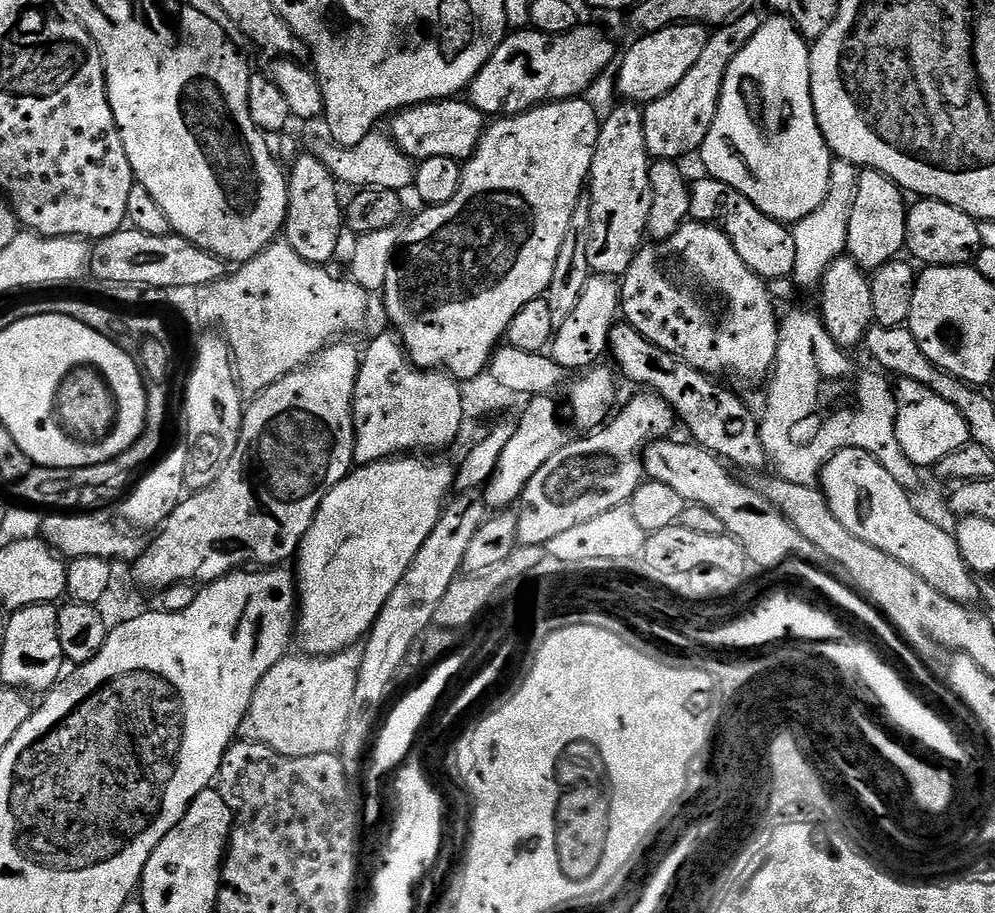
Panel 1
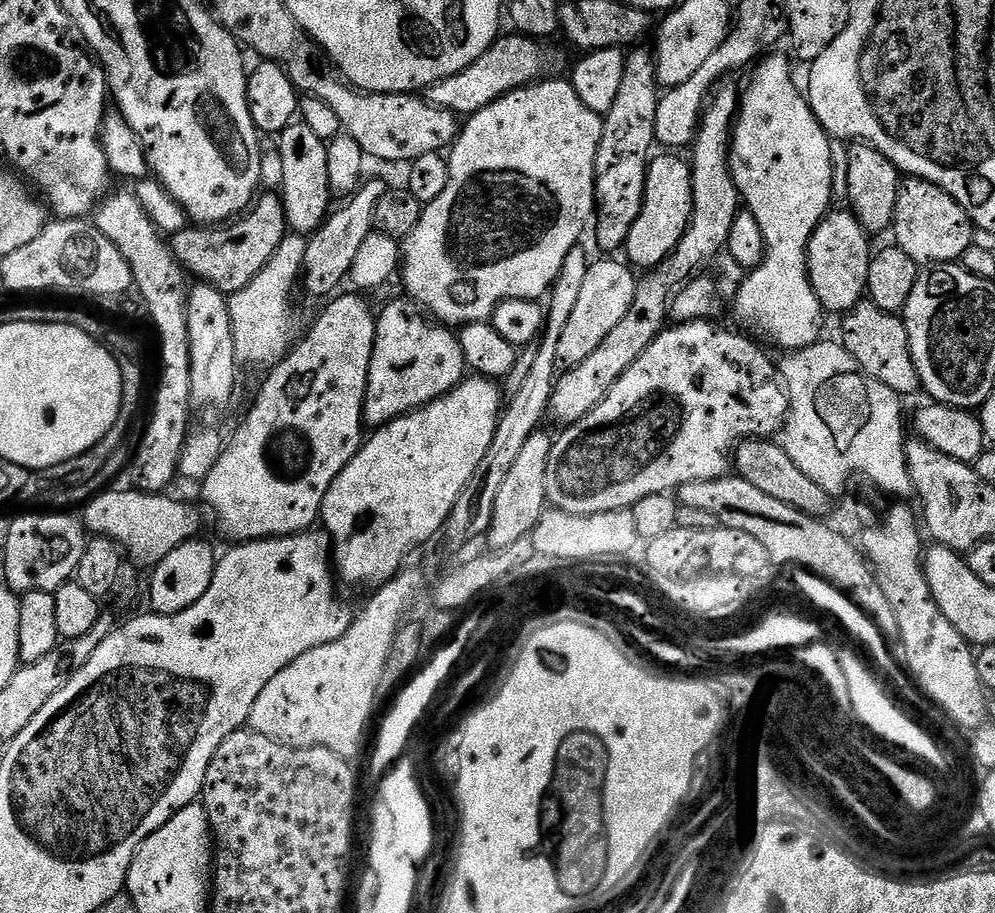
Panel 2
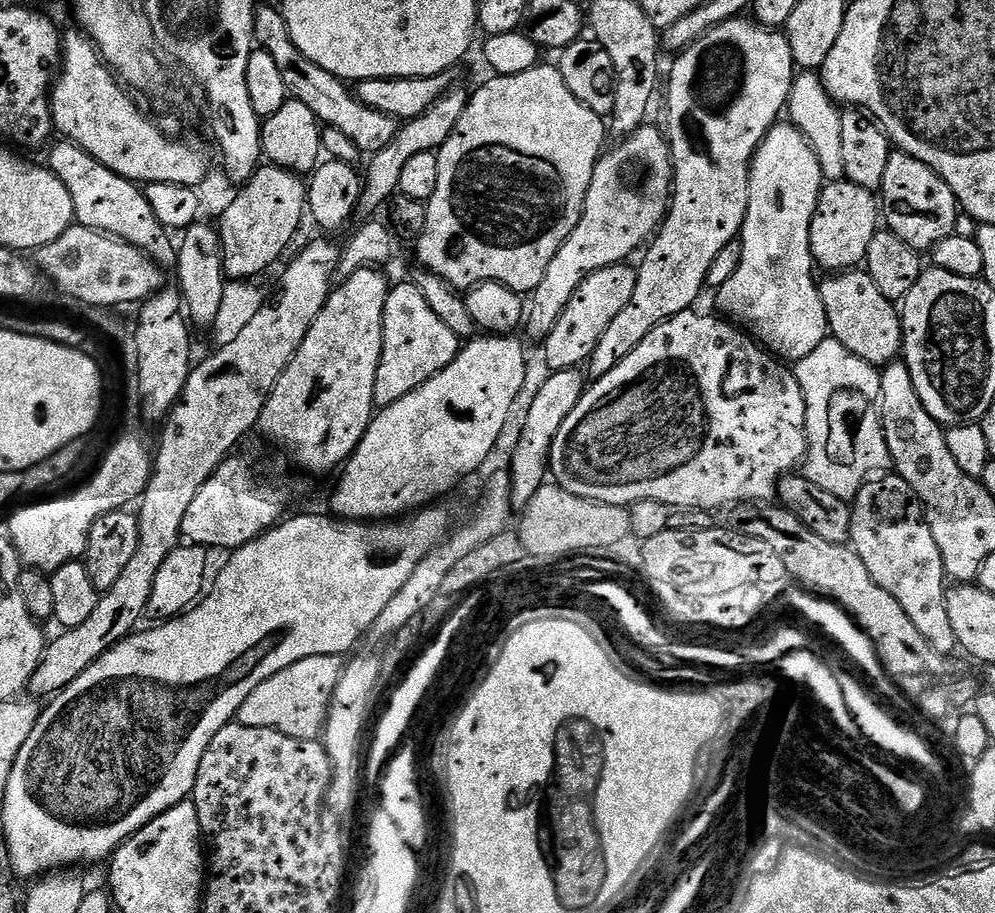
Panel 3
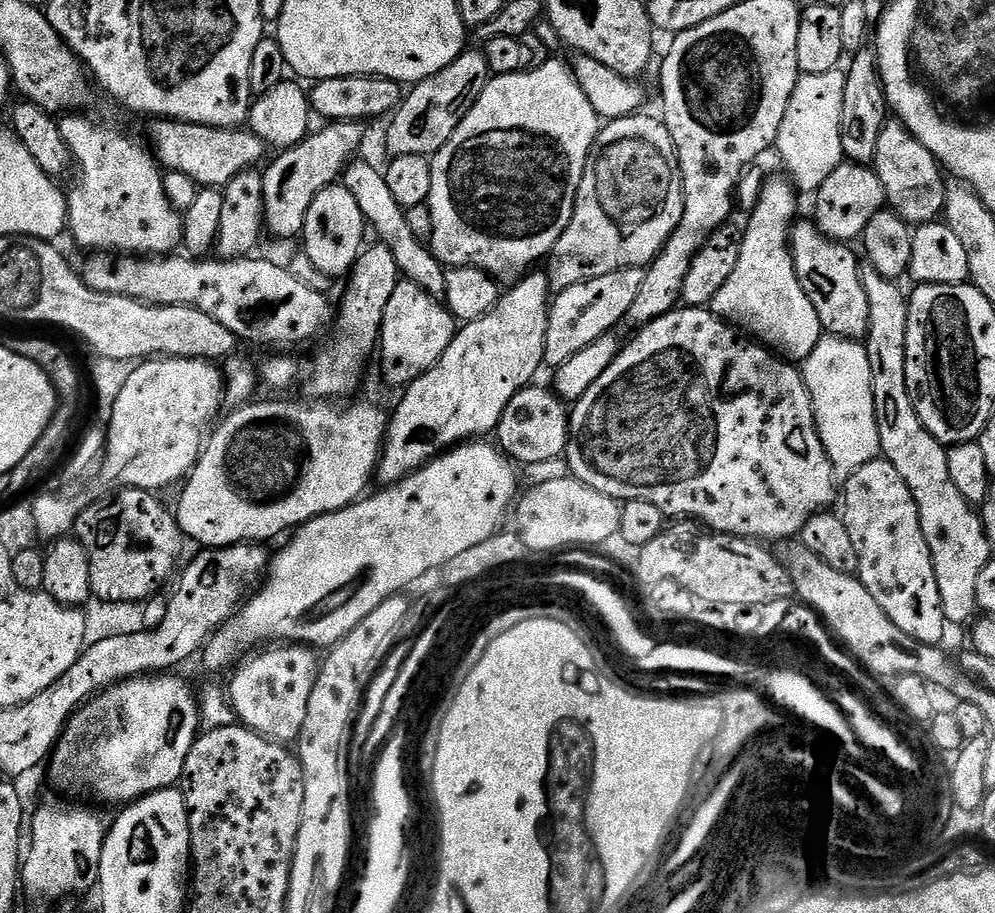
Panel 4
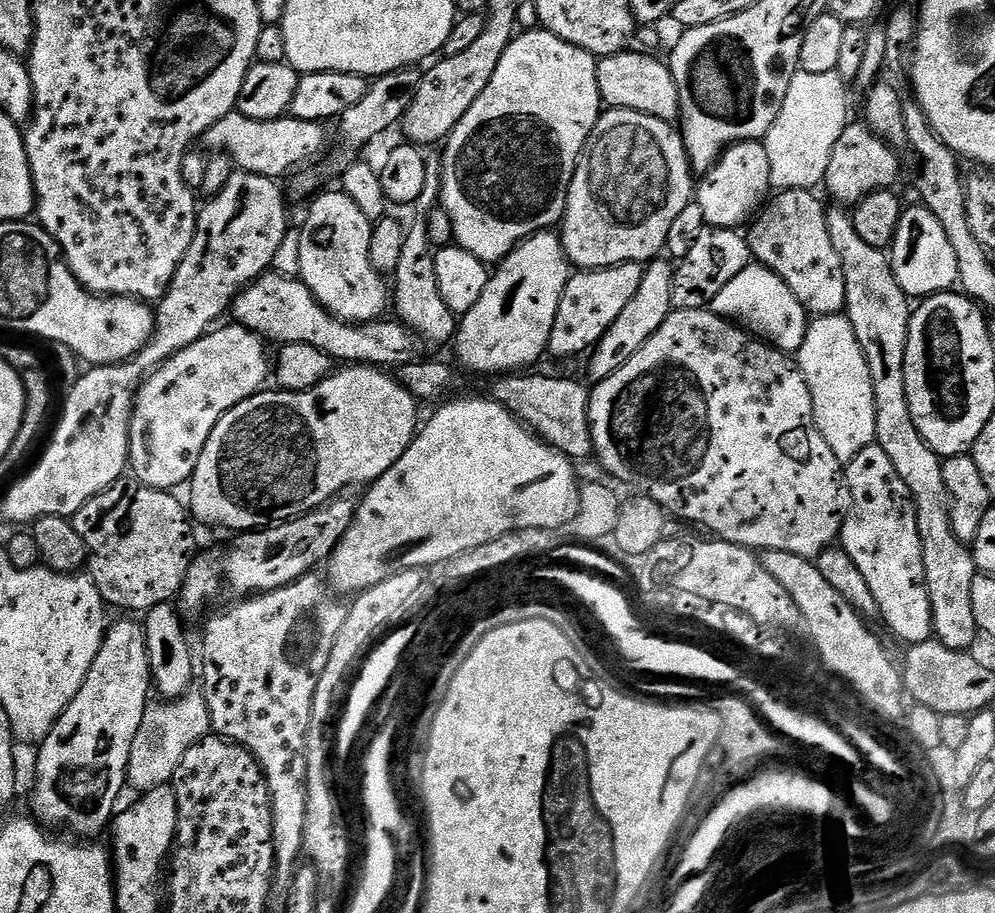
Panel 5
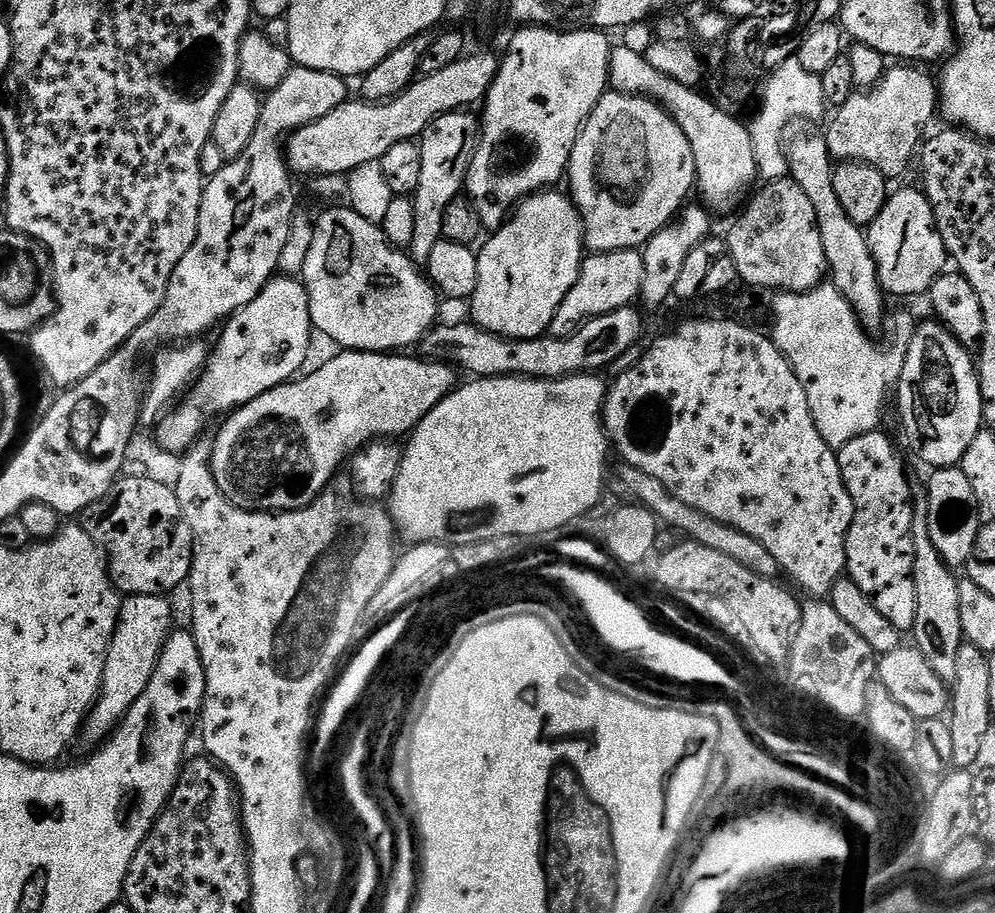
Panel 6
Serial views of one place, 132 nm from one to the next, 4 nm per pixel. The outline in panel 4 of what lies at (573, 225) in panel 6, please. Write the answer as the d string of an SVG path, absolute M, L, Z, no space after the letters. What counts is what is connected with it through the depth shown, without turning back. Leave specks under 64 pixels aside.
M536 270L523 278L517 279L511 285L512 288L501 295L500 301L493 306L489 312L477 320L469 320L457 331L456 337L446 346L446 354L433 366L426 374L422 374L413 384L407 385L403 389L400 397L400 404L395 411L391 413L388 421L388 435L384 437L384 446L378 461L378 480L381 485L387 486L396 484L400 480L407 478L410 473L417 472L419 468L424 467L430 460L436 459L437 456L465 443L473 438L484 438L487 432L495 433L499 426L499 420L502 418L503 411L509 405L510 400L514 398L516 392L528 387L537 378L536 371L542 368L544 364L544 347L546 346L546 326L548 325L548 309L550 307L550 289L548 287L548 278L543 271Z

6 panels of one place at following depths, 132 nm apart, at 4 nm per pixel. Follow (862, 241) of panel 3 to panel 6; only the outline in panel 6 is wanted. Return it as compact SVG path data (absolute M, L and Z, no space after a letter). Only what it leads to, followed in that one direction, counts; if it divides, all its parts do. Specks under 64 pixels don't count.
M916 66L889 67L881 80L868 91L853 91L852 96L842 107L835 109L832 121L828 124L828 132L823 133L826 146L830 150L833 161L851 162L853 164L869 164L889 178L900 176L908 167L913 167L918 156L918 149L925 139L924 127L938 112L938 84L927 76L927 71Z

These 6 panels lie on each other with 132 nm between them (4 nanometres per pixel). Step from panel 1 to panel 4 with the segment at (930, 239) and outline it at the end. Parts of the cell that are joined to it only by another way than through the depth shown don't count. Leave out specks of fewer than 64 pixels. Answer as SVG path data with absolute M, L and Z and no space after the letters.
M900 120L885 121L872 168L879 175L889 207L909 225L933 223L943 213L947 183L945 175L940 174L941 165Z

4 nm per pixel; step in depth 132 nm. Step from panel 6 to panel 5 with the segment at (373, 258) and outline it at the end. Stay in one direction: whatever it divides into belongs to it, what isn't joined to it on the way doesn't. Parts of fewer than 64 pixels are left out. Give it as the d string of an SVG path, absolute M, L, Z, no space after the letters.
M324 190L319 193L307 205L308 213L304 216L304 225L299 225L299 231L301 236L301 270L299 279L303 280L304 284L308 289L310 289L313 294L316 296L316 300L319 304L323 304L324 308L331 316L336 316L340 320L345 320L347 324L369 324L371 320L378 320L381 319L385 315L384 312L387 310L389 311L390 308L390 288L384 285L385 277L381 275L381 273L377 272L375 268L372 266L372 259L370 258L370 238L372 237L372 226L373 221L370 221L366 218L366 214L359 209L359 206L355 204L347 196L347 194L343 190L336 190L336 192L328 192L329 190Z

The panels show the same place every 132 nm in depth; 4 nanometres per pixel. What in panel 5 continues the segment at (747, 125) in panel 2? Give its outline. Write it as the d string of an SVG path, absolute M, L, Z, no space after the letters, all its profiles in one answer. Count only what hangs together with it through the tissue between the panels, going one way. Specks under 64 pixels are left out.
M755 262L749 263L742 274L738 274L738 278L732 279L718 293L718 298L711 302L710 310L716 316L732 321L753 337L771 344L779 352L789 354L799 353L810 323L809 313L805 312L802 302L794 298L790 286L786 286L778 274Z

